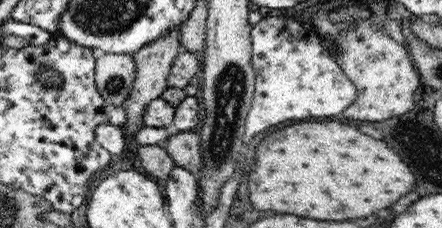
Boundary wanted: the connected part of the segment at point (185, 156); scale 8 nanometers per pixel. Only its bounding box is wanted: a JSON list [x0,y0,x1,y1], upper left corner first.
[165,132,203,175]

